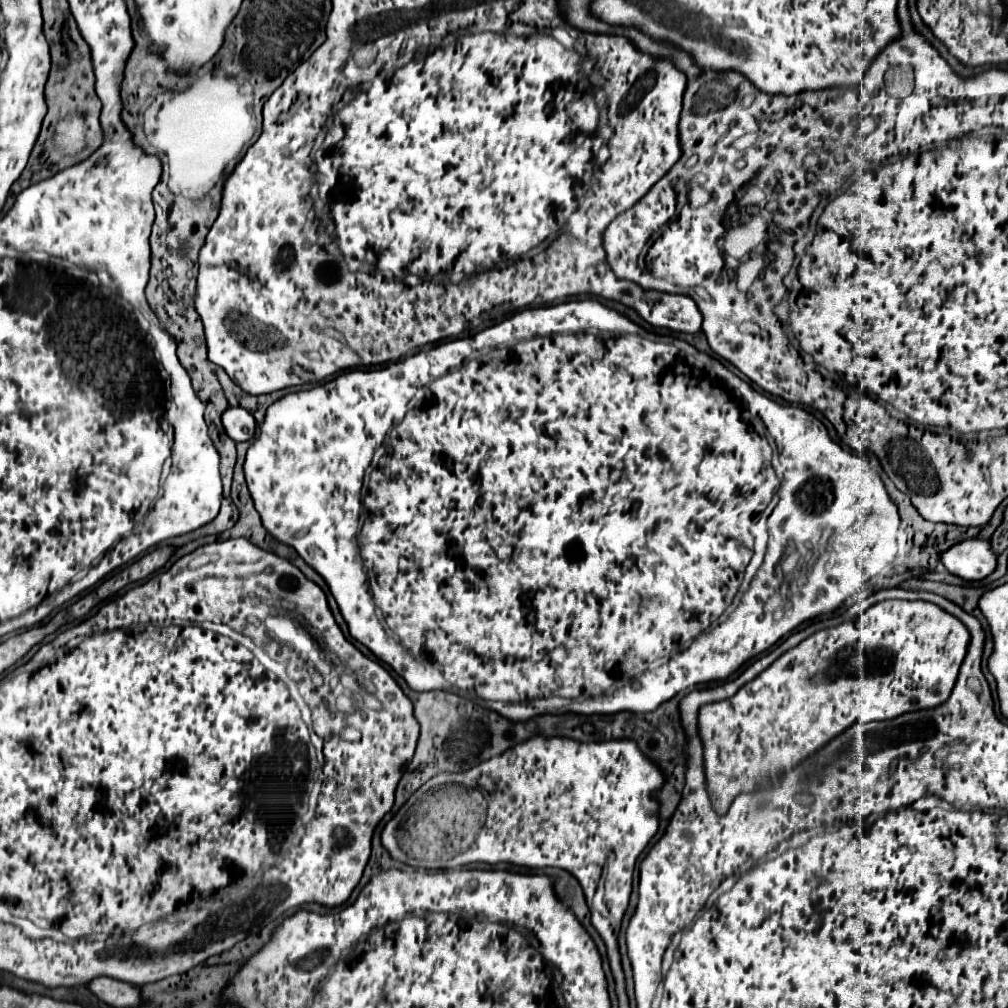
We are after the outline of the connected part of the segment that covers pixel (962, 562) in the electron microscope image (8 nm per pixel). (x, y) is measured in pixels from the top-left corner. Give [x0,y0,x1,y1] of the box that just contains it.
[941,537,997,581]

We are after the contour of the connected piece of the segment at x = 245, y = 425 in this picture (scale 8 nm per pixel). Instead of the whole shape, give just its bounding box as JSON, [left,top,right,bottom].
[223,407,255,441]

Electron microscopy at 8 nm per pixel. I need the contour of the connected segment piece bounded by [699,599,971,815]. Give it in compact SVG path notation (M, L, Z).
M889 599L869 607L855 621L845 621L807 637L733 697L703 705L699 711L699 737L703 741L705 783L713 795L713 809L725 815L737 795L773 787L779 775L799 765L859 719L885 721L909 711L939 707L951 695L969 641L967 627L935 603Z

